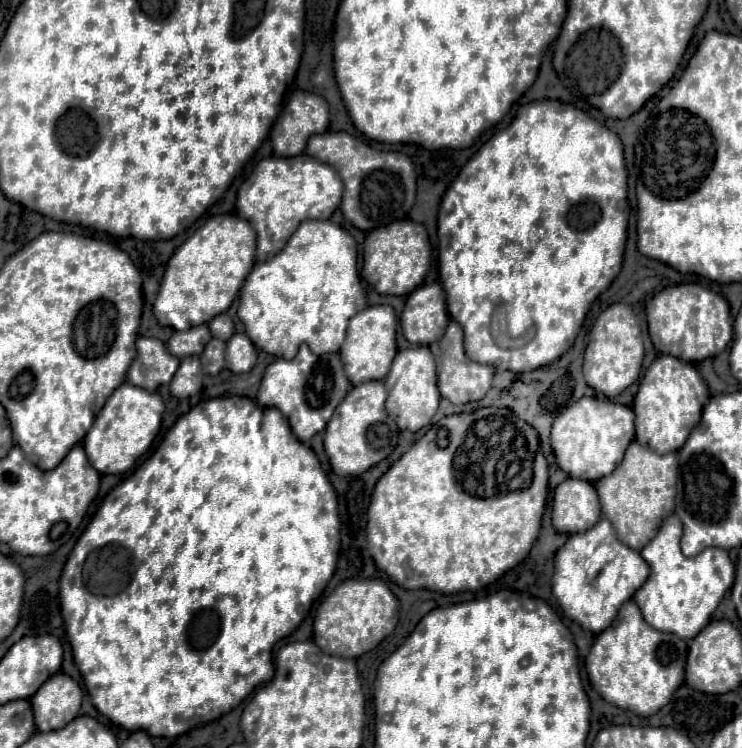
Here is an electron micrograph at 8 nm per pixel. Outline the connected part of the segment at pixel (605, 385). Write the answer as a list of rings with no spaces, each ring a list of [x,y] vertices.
[[[617,302],[599,314],[597,322],[589,332],[589,342],[583,356],[585,382],[597,392],[605,394],[607,398],[615,398],[639,378],[641,362],[643,362],[643,340],[639,324],[635,320],[631,306]]]

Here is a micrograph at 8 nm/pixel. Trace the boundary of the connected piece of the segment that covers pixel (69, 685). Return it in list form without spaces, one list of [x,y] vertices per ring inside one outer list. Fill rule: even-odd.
[[[53,674],[31,698],[37,730],[51,732],[69,724],[77,716],[81,700],[81,686],[69,674]]]

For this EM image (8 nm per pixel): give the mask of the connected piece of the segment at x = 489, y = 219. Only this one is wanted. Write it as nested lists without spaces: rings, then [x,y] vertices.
[[[537,100],[519,108],[513,122],[491,136],[479,152],[461,168],[455,182],[447,188],[439,216],[437,216],[437,236],[439,236],[439,278],[447,294],[447,310],[453,320],[457,320],[465,332],[465,352],[471,360],[489,364],[497,370],[527,372],[551,364],[561,358],[575,342],[575,336],[585,320],[591,302],[613,282],[621,270],[625,240],[627,240],[627,172],[623,160],[623,146],[615,132],[595,122],[591,116],[581,112],[571,104],[559,100]]]

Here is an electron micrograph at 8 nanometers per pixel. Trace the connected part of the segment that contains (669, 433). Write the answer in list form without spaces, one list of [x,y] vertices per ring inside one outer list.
[[[659,354],[639,382],[639,392],[633,400],[635,440],[657,454],[679,450],[701,420],[701,410],[709,400],[707,392],[707,382],[699,376],[693,364],[683,362],[675,356]]]

